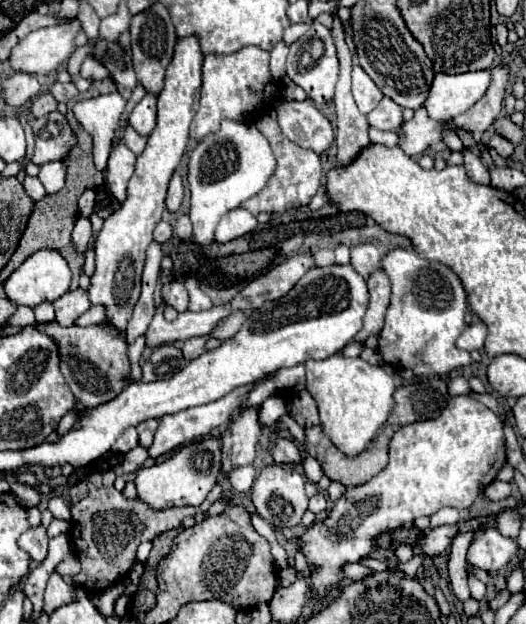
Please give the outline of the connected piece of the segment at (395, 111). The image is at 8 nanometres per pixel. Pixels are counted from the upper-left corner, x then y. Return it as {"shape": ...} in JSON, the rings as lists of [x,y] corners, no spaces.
{"shape":[[[383,97],[383,101],[367,115],[367,119],[371,127],[383,129],[383,131],[399,131],[399,127],[403,125],[401,107],[389,97]]]}

